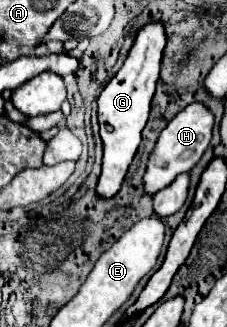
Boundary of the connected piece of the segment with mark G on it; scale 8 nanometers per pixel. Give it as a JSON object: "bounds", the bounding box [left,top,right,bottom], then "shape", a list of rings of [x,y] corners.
{"bounds":[96,23,166,199],"shape":[[[150,23],[144,29],[140,29],[122,69],[110,79],[110,83],[104,87],[104,91],[98,97],[98,123],[100,123],[104,157],[102,157],[102,173],[96,185],[96,195],[102,199],[110,199],[120,191],[124,175],[140,145],[140,133],[148,121],[150,101],[160,73],[164,45],[166,45],[166,33],[162,23]]]}

